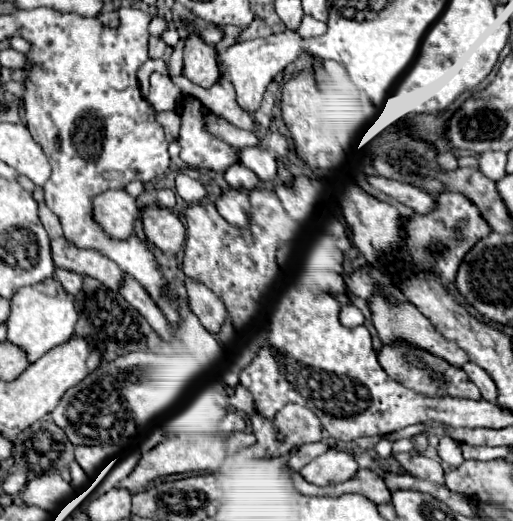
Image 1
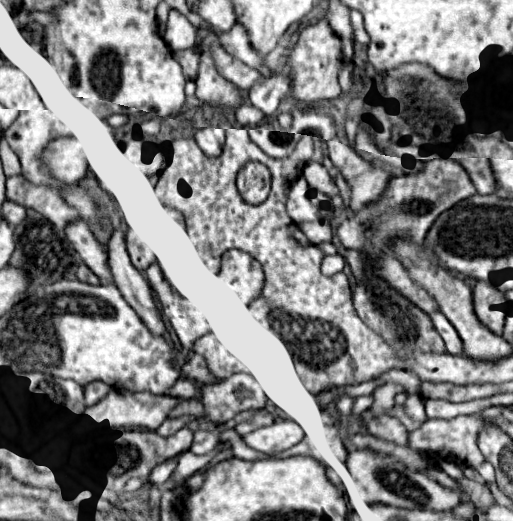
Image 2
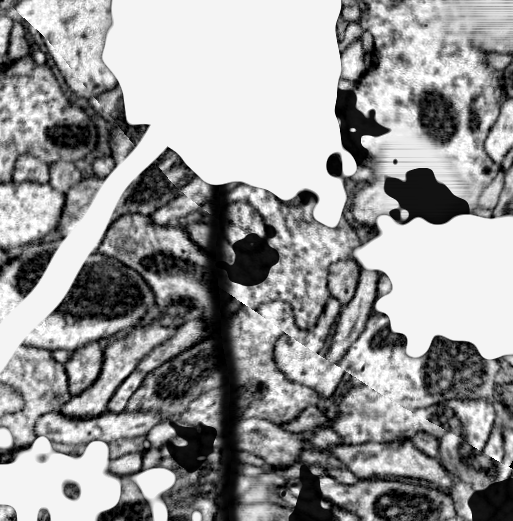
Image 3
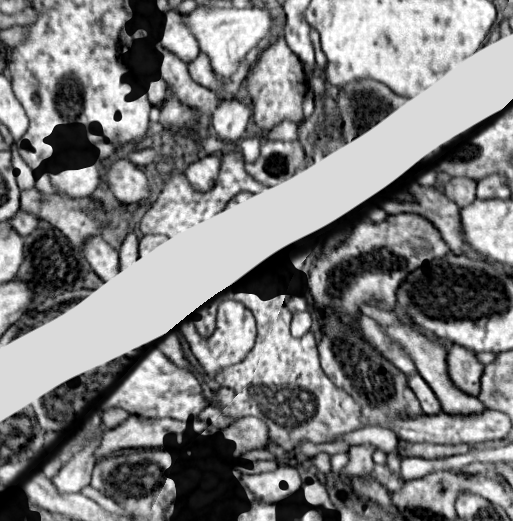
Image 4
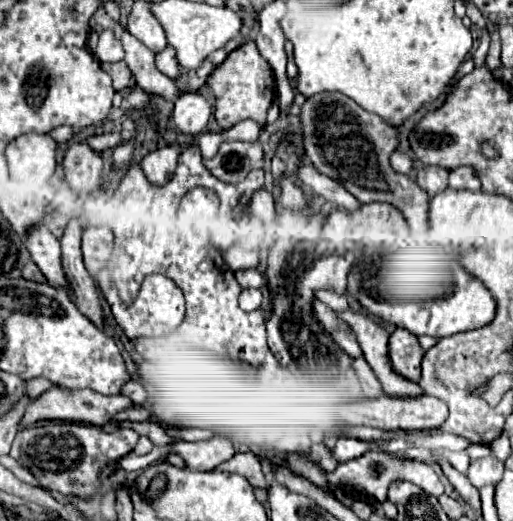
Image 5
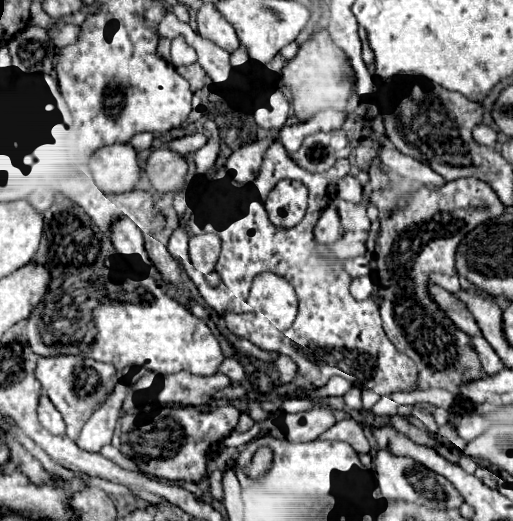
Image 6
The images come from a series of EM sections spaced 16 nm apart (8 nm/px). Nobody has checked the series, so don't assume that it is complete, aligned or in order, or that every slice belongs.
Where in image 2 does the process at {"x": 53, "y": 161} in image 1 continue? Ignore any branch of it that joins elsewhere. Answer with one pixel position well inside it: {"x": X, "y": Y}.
{"x": 104, "y": 50}

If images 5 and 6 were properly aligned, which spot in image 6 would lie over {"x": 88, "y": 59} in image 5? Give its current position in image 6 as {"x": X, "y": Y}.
{"x": 162, "y": 65}

